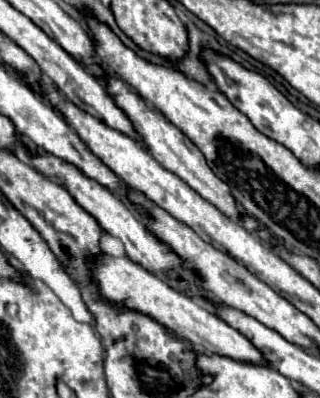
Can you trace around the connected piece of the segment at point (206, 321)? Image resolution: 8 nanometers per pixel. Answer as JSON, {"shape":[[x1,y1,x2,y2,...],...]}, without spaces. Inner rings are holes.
{"shape":[[104,255,98,261,96,269,92,271,92,277,100,285,100,291,108,301,124,303,130,309,136,309,140,313,150,315,160,325,164,325,170,333,190,341,200,351,216,353,216,355,222,355,222,357,228,357,234,361,242,361,242,363,268,365,268,361,264,361,264,357,260,357,260,351,252,345,252,341,248,341,240,331,236,331,228,323,224,323,204,303,200,303,192,297,186,297,184,293,172,289,162,277,156,277,156,275,144,271,140,265,136,265,128,257,116,259,116,257]]}

